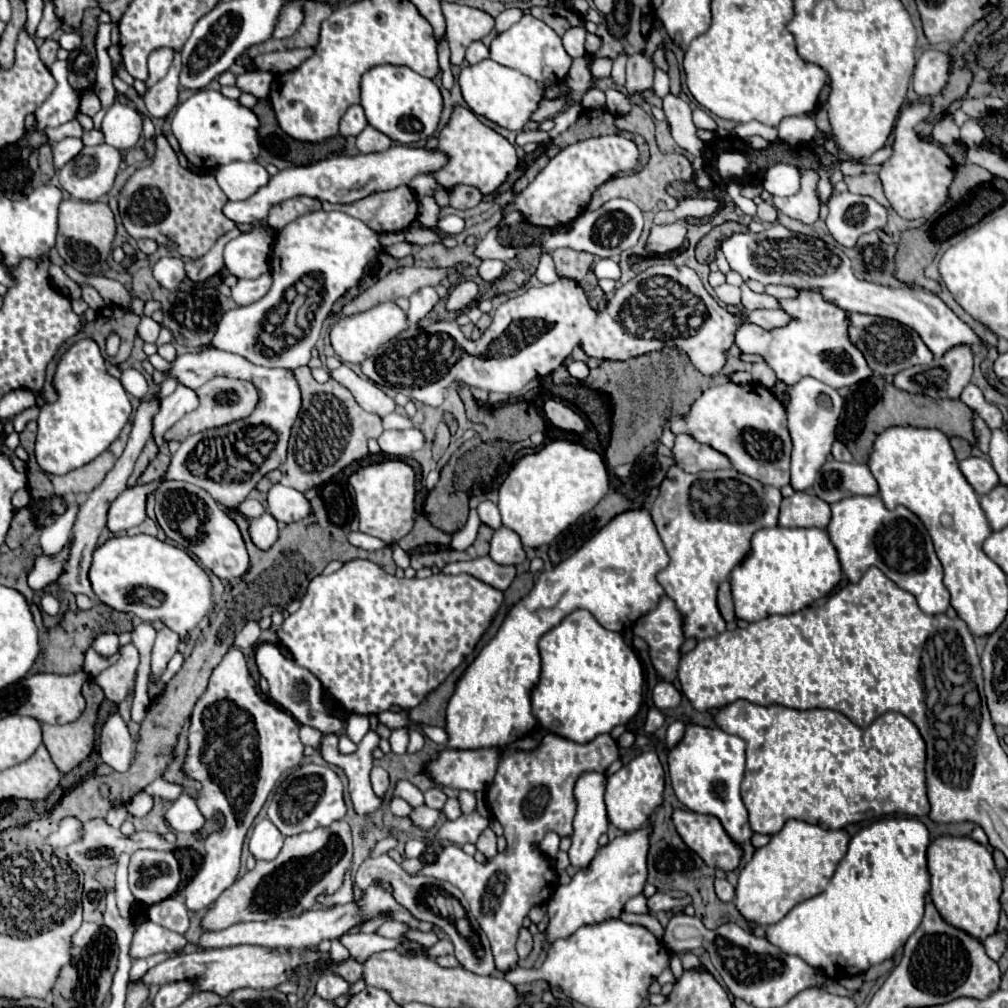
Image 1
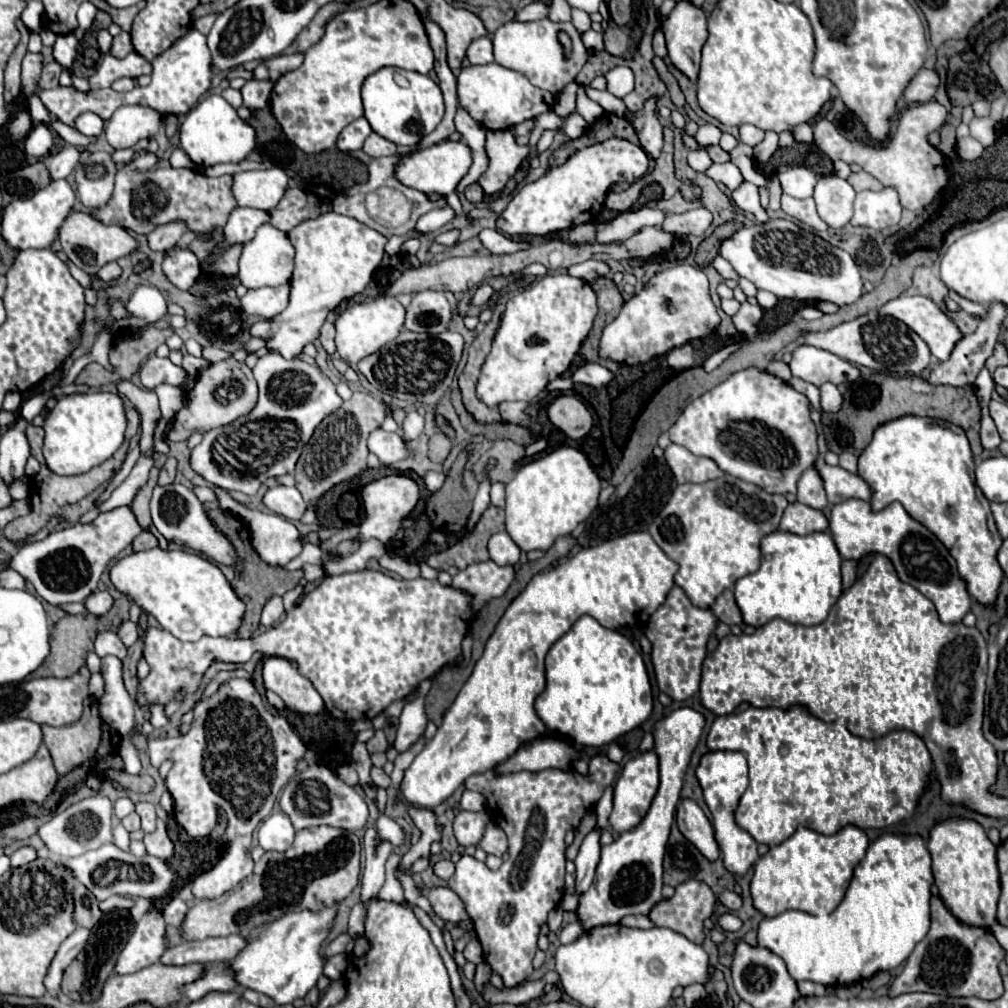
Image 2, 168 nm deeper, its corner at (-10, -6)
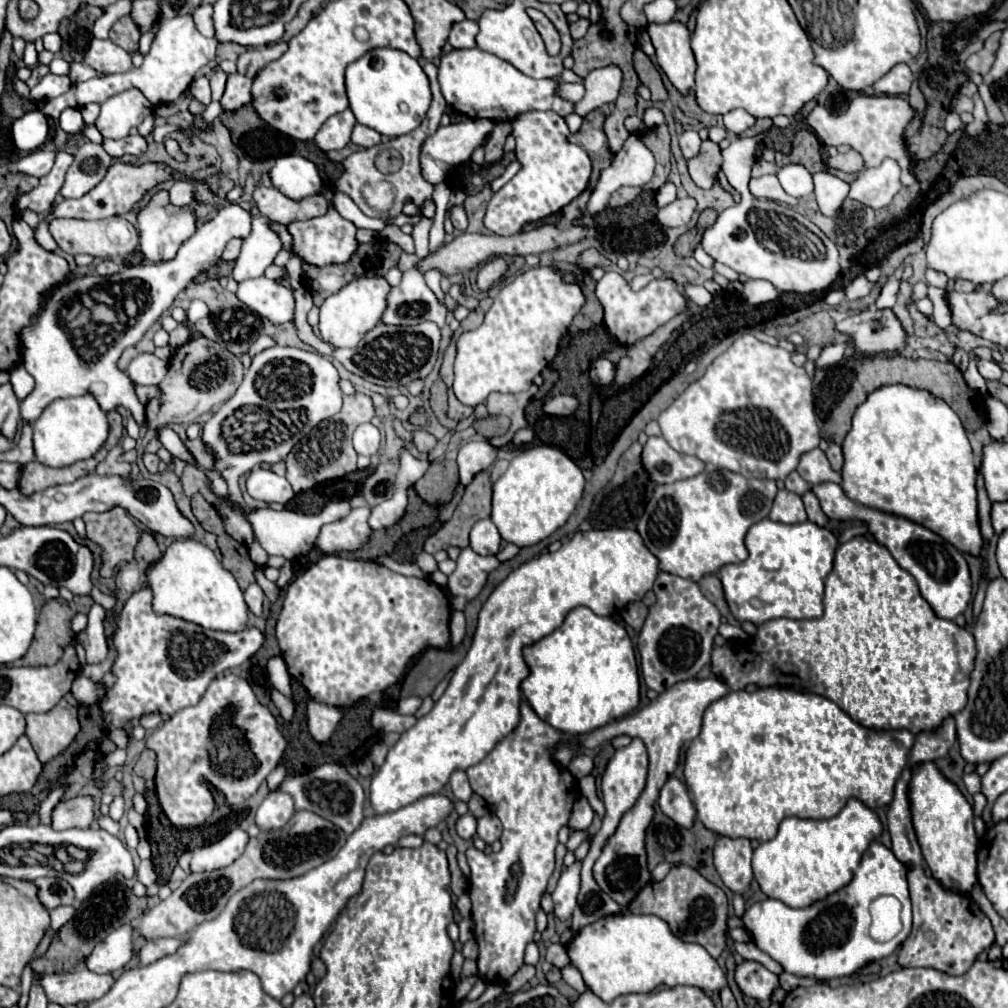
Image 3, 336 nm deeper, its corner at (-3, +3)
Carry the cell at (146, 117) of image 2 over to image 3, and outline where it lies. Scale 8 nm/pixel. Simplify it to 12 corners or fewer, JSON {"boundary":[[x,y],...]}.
{"boundary":[[130,88],[102,104],[94,126],[104,138],[128,136],[154,106]]}

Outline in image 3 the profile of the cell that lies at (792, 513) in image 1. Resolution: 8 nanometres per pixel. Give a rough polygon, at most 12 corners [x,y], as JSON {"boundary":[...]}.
{"boundary":[[778,490],[770,520],[804,522],[800,496]]}

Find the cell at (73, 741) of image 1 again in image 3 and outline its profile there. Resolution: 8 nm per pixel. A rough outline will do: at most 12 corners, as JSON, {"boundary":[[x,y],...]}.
{"boundary":[[78,702],[28,714],[24,734],[46,764],[70,746]]}

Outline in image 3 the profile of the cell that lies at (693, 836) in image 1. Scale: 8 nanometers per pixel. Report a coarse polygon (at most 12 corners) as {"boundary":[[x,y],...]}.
{"boundary":[[670,776],[658,806],[676,824],[692,826],[696,810],[686,786]]}

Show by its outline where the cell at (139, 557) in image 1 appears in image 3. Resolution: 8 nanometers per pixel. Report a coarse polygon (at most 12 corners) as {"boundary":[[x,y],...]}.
{"boundary":[[194,538],[148,568],[158,614],[246,628],[238,582]]}

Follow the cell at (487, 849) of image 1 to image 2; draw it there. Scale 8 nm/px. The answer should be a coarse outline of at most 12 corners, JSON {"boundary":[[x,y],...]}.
{"boundary":[[489,823],[479,847],[495,857],[507,851],[505,831]]}

